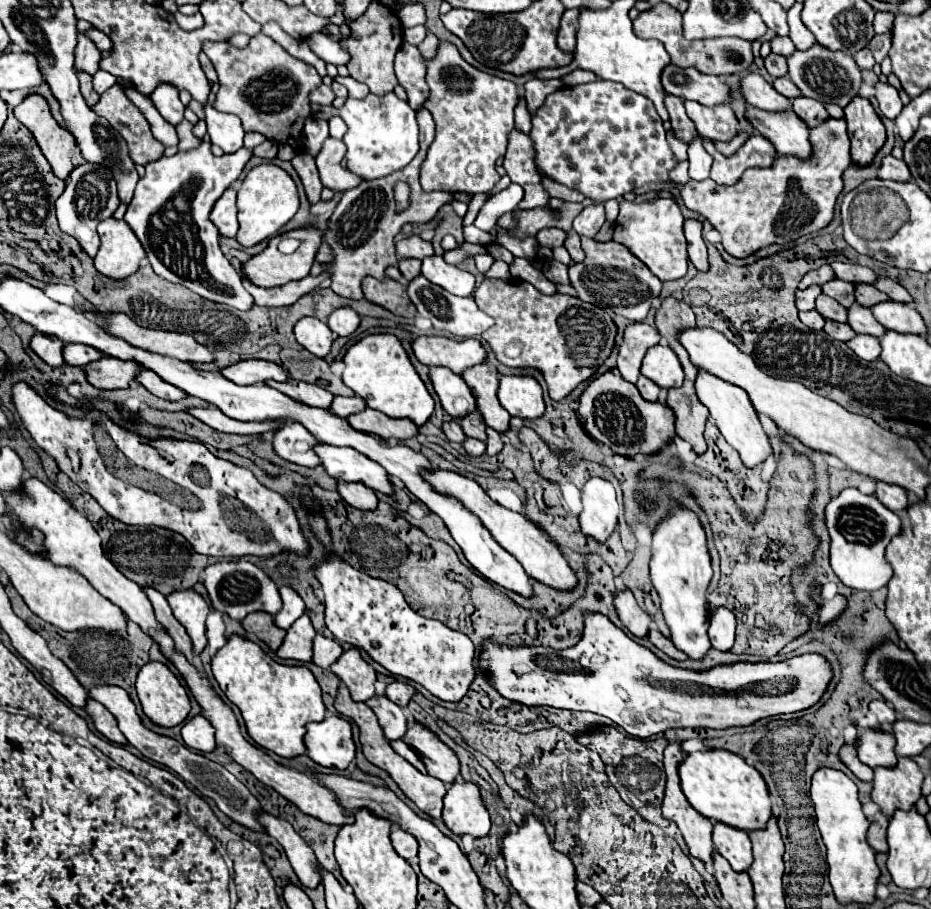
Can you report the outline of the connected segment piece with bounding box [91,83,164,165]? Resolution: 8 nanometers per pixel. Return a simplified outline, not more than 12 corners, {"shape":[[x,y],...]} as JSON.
{"shape":[[118,83],[91,110],[126,139],[134,163],[164,145]]}

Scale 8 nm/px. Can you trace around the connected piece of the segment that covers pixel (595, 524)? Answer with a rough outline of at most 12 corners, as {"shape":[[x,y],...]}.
{"shape":[[590,477],[582,489],[580,527],[606,541],[620,511],[614,485]]}

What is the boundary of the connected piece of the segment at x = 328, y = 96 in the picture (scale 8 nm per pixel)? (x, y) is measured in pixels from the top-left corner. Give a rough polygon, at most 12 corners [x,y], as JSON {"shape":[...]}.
{"shape":[[328,85],[310,91],[310,101],[332,105],[334,93]]}

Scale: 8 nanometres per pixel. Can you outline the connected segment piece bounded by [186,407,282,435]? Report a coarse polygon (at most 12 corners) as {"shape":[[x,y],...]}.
{"shape":[[186,409],[206,425],[238,435],[260,435],[282,421],[244,423],[220,409]]}

